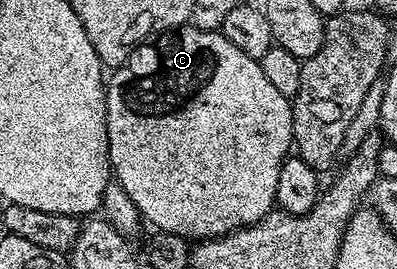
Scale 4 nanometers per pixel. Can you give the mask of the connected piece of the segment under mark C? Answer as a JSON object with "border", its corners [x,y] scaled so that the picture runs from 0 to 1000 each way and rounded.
{"border":[[[458,97],[398,130],[383,156],[348,164],[312,238],[277,283],[285,286],[272,286],[264,331],[275,621],[292,680],[330,736],[358,807],[388,833],[383,844],[393,859],[456,877],[469,900],[539,892],[547,877],[567,877],[625,833],[647,833],[673,792],[690,784],[708,599],[730,576],[741,546],[738,394],[730,361],[703,349],[703,335],[683,320],[680,297],[662,275],[655,219],[612,201],[612,186],[602,186],[602,171],[557,130],[554,115],[524,119],[484,97]]]}

